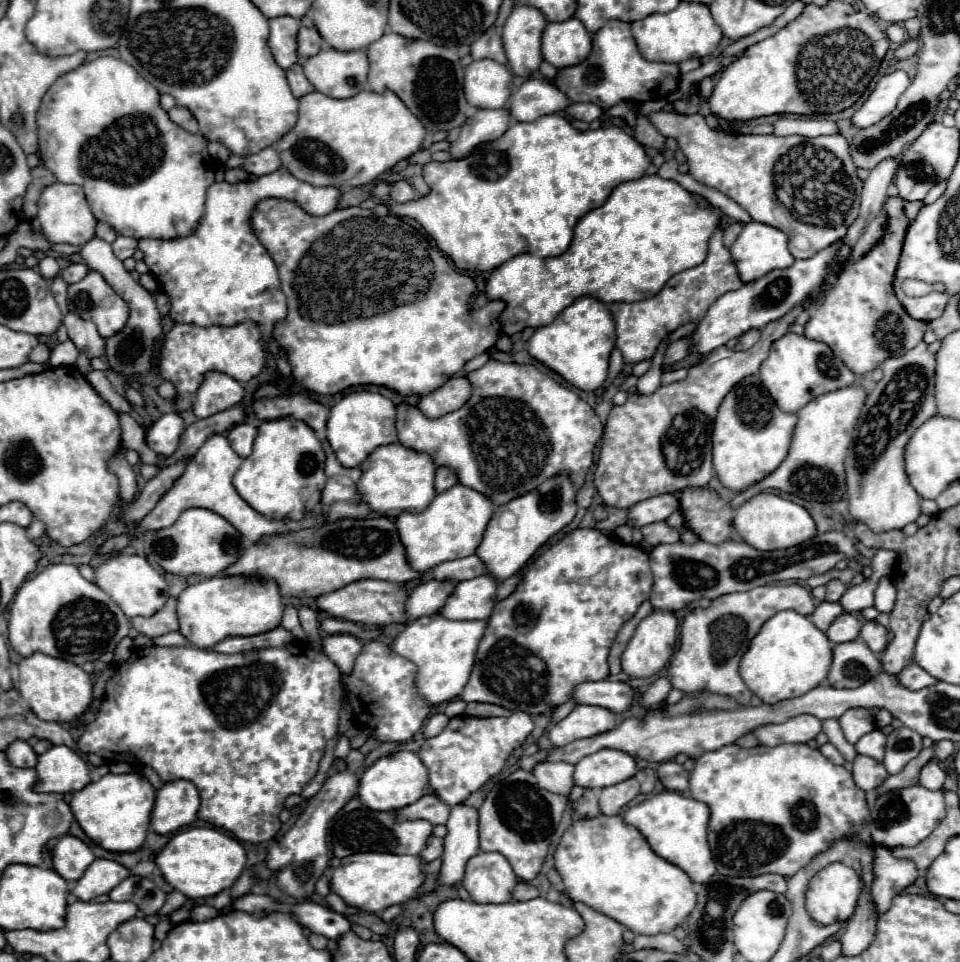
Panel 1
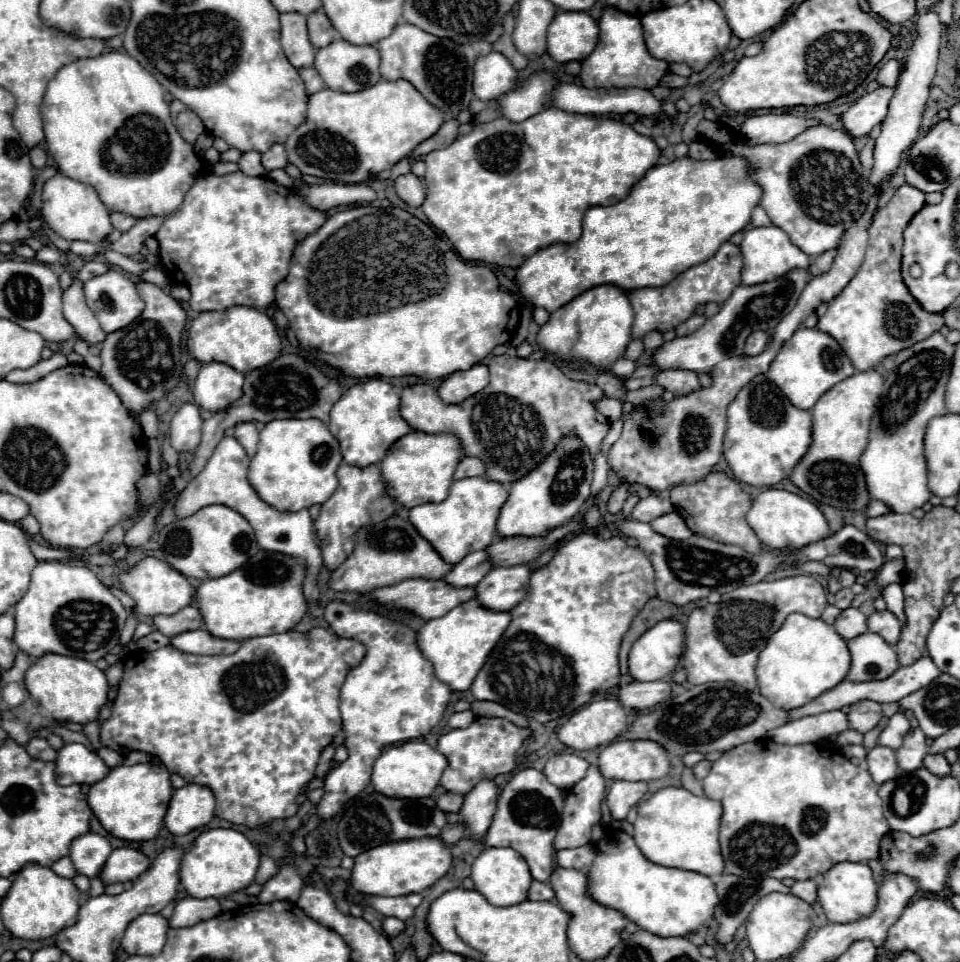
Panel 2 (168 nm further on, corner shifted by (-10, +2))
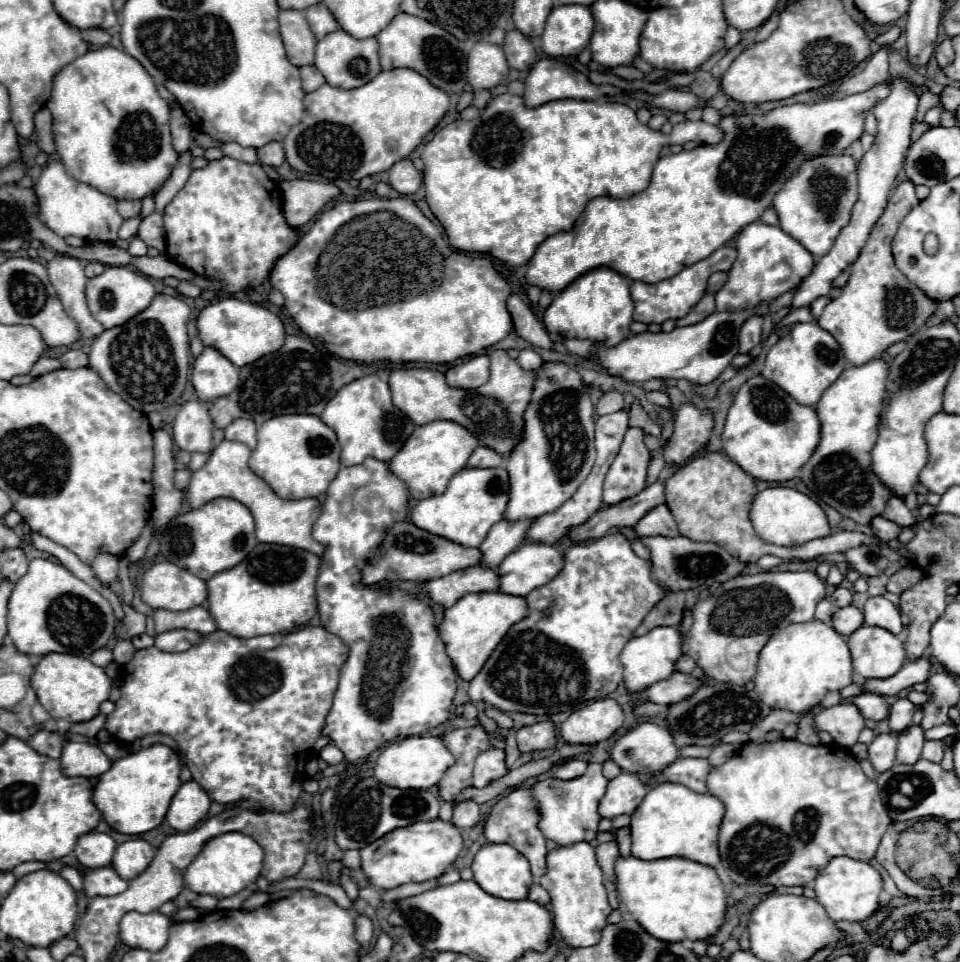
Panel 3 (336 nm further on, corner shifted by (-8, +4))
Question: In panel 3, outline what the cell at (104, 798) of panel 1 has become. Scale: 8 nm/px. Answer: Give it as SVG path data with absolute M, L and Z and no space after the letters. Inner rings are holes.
M154 744L136 754L128 754L112 762L112 768L98 778L92 800L108 826L122 834L144 834L158 828L166 816L172 796L180 788L180 762L172 748Z

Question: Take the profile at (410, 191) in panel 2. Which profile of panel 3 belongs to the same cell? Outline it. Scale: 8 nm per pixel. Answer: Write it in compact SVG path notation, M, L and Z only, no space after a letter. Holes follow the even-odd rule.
M400 160L390 168L390 184L396 192L408 196L422 186L422 174L412 166L410 160Z

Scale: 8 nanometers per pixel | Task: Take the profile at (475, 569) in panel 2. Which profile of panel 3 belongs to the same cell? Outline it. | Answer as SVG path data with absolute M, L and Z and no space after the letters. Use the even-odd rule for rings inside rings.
M500 520L496 526L492 526L486 540L478 546L478 550L482 552L480 564L496 568L512 550L524 544L524 534L530 524L532 520L520 520L520 522Z

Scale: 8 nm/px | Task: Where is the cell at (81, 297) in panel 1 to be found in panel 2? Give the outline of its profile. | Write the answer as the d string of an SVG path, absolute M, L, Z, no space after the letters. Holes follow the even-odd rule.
M110 268L106 274L94 276L92 280L88 280L84 284L84 294L86 294L86 302L90 310L98 318L104 332L114 332L114 330L124 328L126 324L134 322L144 310L144 302L136 290L134 278L128 276L126 272L120 272L118 268Z

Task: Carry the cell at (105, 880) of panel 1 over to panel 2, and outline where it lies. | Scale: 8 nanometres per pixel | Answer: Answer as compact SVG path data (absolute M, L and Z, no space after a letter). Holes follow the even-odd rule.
M122 846L110 854L110 860L106 860L106 868L102 870L100 878L104 884L136 880L142 872L146 872L148 866L150 858L146 854L142 854L136 848Z

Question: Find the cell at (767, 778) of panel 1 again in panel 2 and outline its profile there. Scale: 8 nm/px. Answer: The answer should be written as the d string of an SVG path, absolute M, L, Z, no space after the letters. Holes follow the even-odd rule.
M768 738L756 740L756 742L748 742L748 744L740 744L740 746L732 748L732 750L728 750L728 752L724 752L722 758L718 758L712 764L710 774L702 780L702 784L704 784L706 796L708 798L714 798L714 800L720 800L722 806L724 806L722 824L720 824L720 848L722 848L726 872L728 874L742 876L742 878L776 878L776 880L792 878L792 880L810 880L810 878L816 878L816 876L824 874L834 864L844 862L844 860L848 860L848 862L864 862L864 860L878 858L880 840L882 840L882 836L886 832L890 832L888 822L884 818L884 806L882 806L880 796L878 796L878 784L872 780L870 772L866 768L854 766L838 750L824 748L824 746L818 746L818 744L786 746L786 744L776 744L776 742L768 740Z

